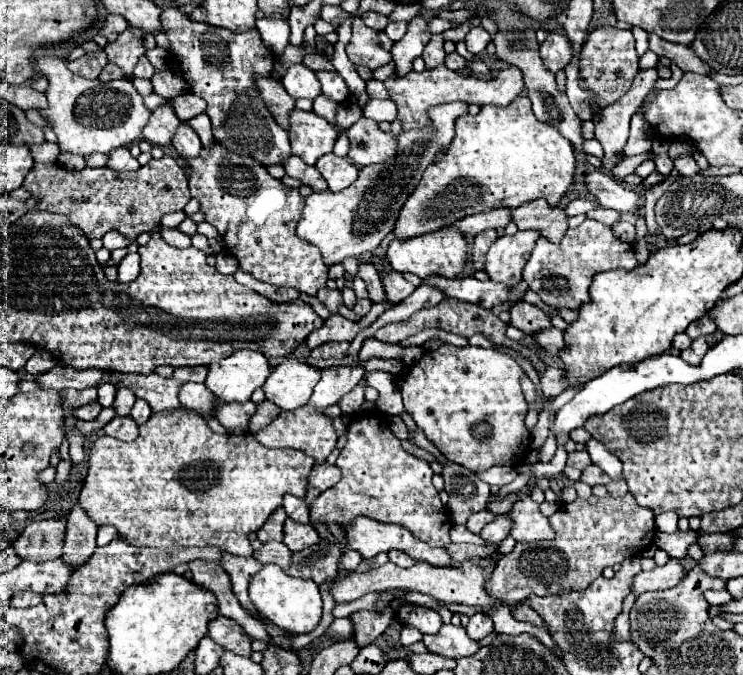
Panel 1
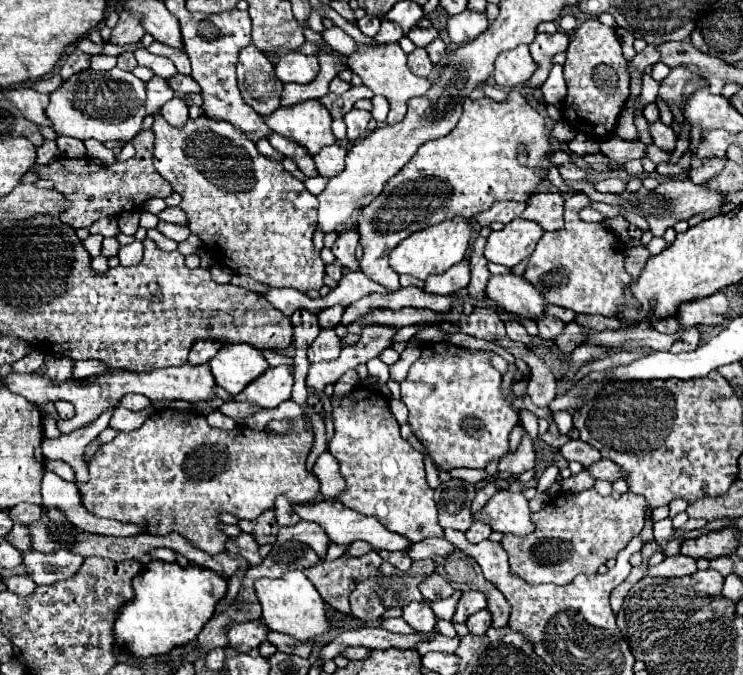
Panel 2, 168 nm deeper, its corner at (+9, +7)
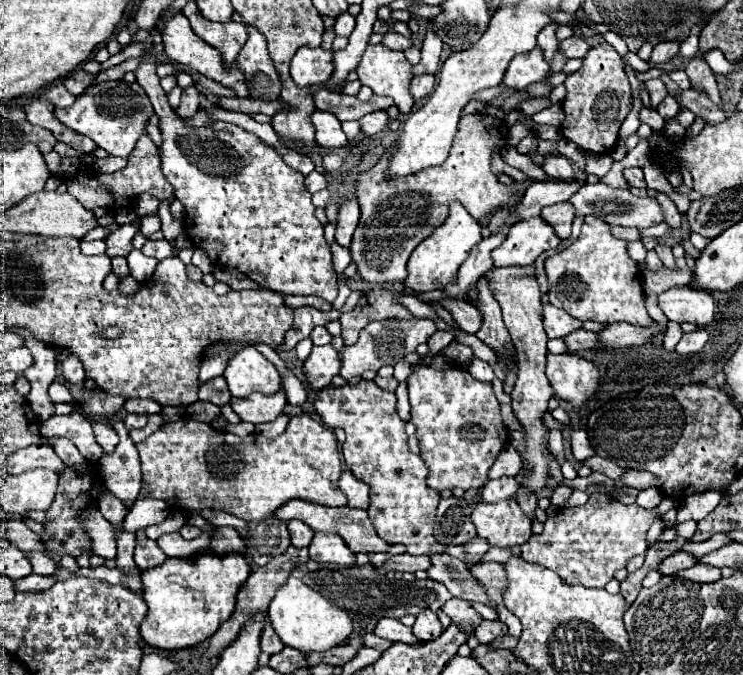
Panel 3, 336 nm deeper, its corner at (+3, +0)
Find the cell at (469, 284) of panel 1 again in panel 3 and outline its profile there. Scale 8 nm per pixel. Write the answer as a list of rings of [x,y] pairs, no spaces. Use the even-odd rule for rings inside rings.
[[[543,303],[543,325],[547,331],[547,337],[565,337],[567,333],[581,329],[581,321],[573,319],[565,311],[559,311],[559,307],[551,303]]]

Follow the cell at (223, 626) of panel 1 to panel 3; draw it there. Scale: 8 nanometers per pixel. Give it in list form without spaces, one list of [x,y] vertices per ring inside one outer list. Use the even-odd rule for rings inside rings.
[[[265,621],[263,633],[261,633],[261,651],[265,653],[279,653],[285,645],[281,643],[281,639],[277,637],[275,629],[271,627],[271,621]]]

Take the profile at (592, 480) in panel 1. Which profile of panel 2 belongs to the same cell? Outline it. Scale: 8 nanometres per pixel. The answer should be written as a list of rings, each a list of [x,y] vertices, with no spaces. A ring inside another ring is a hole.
[[[603,458],[603,460],[599,460],[597,464],[593,464],[593,466],[589,466],[587,468],[595,478],[601,478],[601,480],[609,480],[609,482],[615,482],[615,480],[621,480],[621,478],[625,478],[627,474],[615,464],[615,462],[611,462],[611,460],[607,460],[607,458]]]

